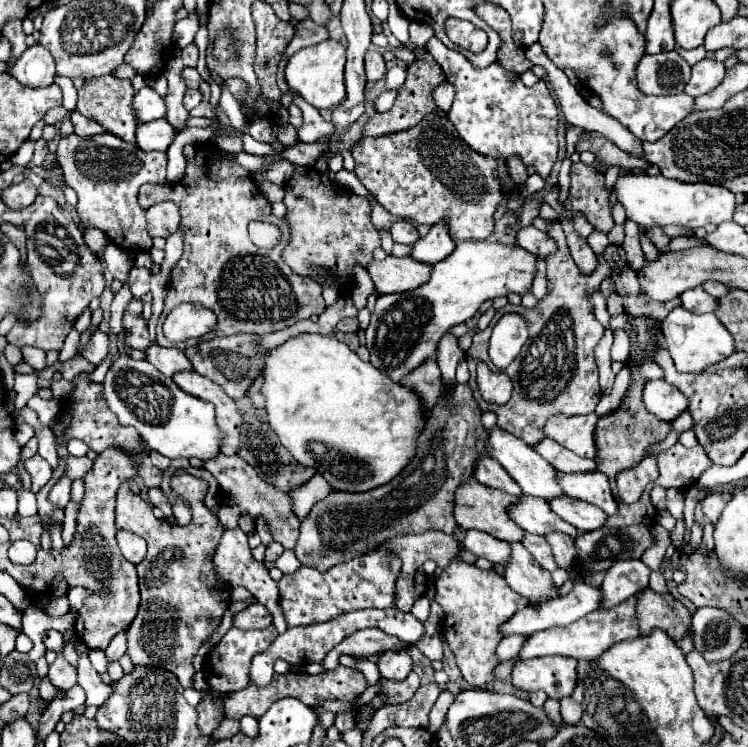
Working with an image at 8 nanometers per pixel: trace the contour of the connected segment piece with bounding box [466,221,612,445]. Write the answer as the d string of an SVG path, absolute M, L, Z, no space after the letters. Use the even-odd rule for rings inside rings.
M554 221L554 227L548 231L548 235L554 237L558 243L558 251L546 257L546 261L548 261L548 273L546 273L548 293L538 301L538 305L534 309L526 309L522 305L518 309L514 309L514 305L510 305L510 303L504 309L498 309L494 321L484 331L478 331L474 335L472 347L466 351L466 361L468 361L468 369L470 369L468 385L474 393L478 407L482 411L494 411L498 415L498 427L516 435L518 439L522 439L528 445L534 445L544 439L542 427L550 415L554 415L554 413L588 415L596 409L596 405L602 397L600 385L598 385L598 367L596 367L596 359L594 359L594 347L598 345L598 341L604 333L604 327L594 317L594 309L590 305L590 293L596 293L600 289L602 279L610 277L612 269L606 261L600 259L600 265L592 275L582 275L570 257L566 237L564 237L558 221ZM508 311L520 313L530 321L530 339L524 347L524 351L520 353L520 357L510 367L504 369L512 377L512 383L514 383L512 399L504 407L494 407L492 403L486 403L486 401L482 401L482 397L478 397L476 363L488 361L486 347L488 347L492 327L494 327L496 319Z

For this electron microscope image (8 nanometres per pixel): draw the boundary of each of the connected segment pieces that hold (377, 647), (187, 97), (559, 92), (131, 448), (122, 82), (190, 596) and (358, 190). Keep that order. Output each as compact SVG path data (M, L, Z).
M370 627L370 629L362 629L358 633L352 633L340 645L336 645L326 655L324 667L334 669L338 665L340 653L348 653L348 655L356 655L356 657L370 657L370 655L384 653L386 649L406 649L406 647L410 647L410 645L406 645L398 637L390 637L390 635L382 633L382 629Z
M186 89L184 93L184 107L190 111L202 101L202 91L200 89Z
M534 43L534 45L526 47L524 53L526 53L526 59L528 59L530 63L534 63L534 65L542 65L542 67L546 69L548 81L550 81L550 85L554 87L554 93L556 93L558 103L560 103L560 109L562 109L562 113L564 113L564 117L566 117L566 121L568 121L570 125L578 125L578 127L582 127L582 129L586 129L586 131L590 131L590 133L596 131L596 133L608 137L614 145L618 145L618 147L624 149L626 153L630 153L630 155L634 155L634 157L638 157L638 159L644 159L644 157L642 157L642 141L640 141L638 137L634 137L622 123L618 123L618 119L614 119L614 117L606 115L604 111L592 107L592 105L590 105L590 103L576 91L576 87L568 81L566 73L564 73L562 69L558 69L558 67L546 57L546 53L542 51L542 45L540 45L540 43Z
M80 373L72 379L74 383L74 389L66 401L66 413L70 415L70 425L66 427L64 431L64 441L68 443L70 439L80 439L84 441L92 451L96 453L102 453L104 449L108 447L120 447L120 449L126 449L128 453L134 455L134 463L138 465L138 477L144 481L146 487L158 487L160 485L160 479L162 479L162 471L154 465L150 465L150 457L148 453L144 453L140 449L142 441L138 437L138 433L130 427L122 427L118 423L118 419L114 417L114 413L108 409L104 397L102 397L102 385L100 383L92 383L90 381L90 375L88 373Z
M106 75L100 79L100 83L96 83L96 79L86 81L84 87L78 91L78 105L76 111L96 119L98 123L102 123L110 133L114 133L116 137L134 143L134 131L136 131L136 117L132 115L132 97L134 97L134 89L130 79L118 79L116 75Z
M182 469L174 473L172 491L178 493L178 497L182 501L186 501L188 507L192 509L192 521L184 527L166 525L164 521L156 519L152 515L152 511L148 509L146 501L140 501L140 495L134 495L128 483L122 483L122 487L118 489L118 497L116 497L116 527L132 531L132 533L144 537L148 543L148 555L144 557L142 563L136 565L142 601L140 601L138 613L128 629L128 655L134 665L160 665L160 667L172 671L184 687L190 687L190 667L194 667L192 659L198 653L204 639L208 639L208 623L220 623L226 607L230 605L230 585L216 577L214 565L212 565L212 555L216 551L216 545L218 545L224 529L218 523L218 519L202 503L206 489L208 489L206 481L202 481L190 473L186 473Z
M345 169L340 170L339 172L333 175L335 183L339 186L348 187L356 195L363 196L369 202L376 201L375 197L362 185L360 180L355 175L354 171L348 171Z

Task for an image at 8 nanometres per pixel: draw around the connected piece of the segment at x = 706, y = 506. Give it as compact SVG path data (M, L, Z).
M712 493L712 495L704 497L704 499L702 499L702 511L704 511L704 515L706 515L712 523L716 523L718 517L720 517L720 513L722 513L722 509L726 507L726 503L728 503L730 499L732 499L730 493Z

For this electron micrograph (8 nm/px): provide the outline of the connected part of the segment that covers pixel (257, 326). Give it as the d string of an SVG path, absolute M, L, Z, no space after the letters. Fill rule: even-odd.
M216 147L198 149L196 159L188 163L184 177L178 183L144 185L140 189L142 207L152 207L170 199L180 207L182 213L180 229L184 231L184 253L170 273L164 311L158 319L156 341L162 347L186 349L200 343L200 339L204 341L238 333L272 333L302 319L310 319L312 315L320 315L326 309L322 299L322 285L316 279L294 273L282 261L282 249L288 243L286 219L272 215L270 203L260 193L260 187L252 181L250 171L224 163L218 157L220 151ZM250 221L266 221L276 225L284 233L282 241L272 249L256 247L248 237ZM180 303L212 309L218 319L216 329L198 339L186 339L180 343L166 339L162 323Z

